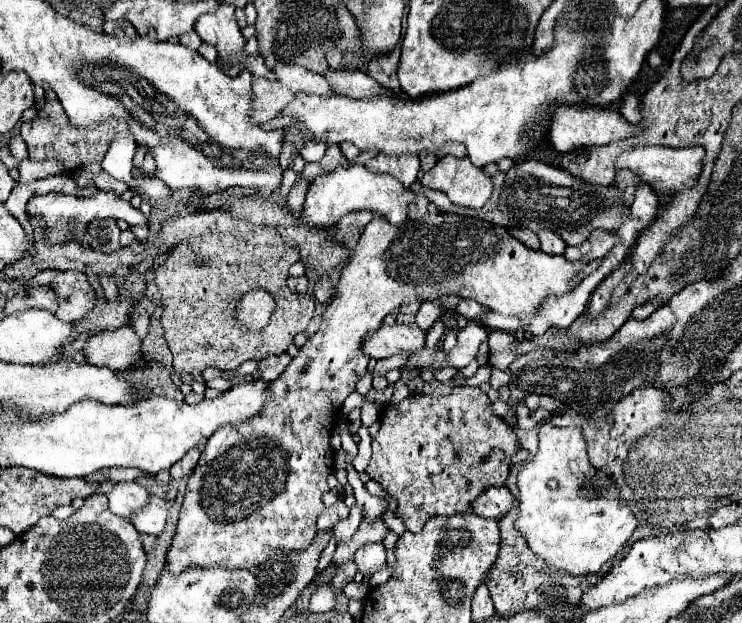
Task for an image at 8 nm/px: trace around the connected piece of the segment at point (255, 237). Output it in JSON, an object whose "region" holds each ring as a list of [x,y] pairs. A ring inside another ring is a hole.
{"region":[[[256,228],[232,246],[214,244],[198,250],[188,244],[174,246],[166,262],[154,270],[154,282],[162,296],[160,306],[164,310],[160,322],[174,356],[174,372],[178,376],[194,374],[208,366],[236,370],[250,358],[262,360],[270,354],[286,352],[294,336],[306,330],[314,314],[314,300],[310,294],[294,294],[286,286],[288,268],[298,260],[298,248],[286,246],[274,228]],[[256,286],[274,296],[276,312],[264,330],[244,332],[234,316],[234,306],[248,288]]]}

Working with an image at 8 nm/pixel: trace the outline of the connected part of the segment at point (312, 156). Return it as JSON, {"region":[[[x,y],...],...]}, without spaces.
{"region":[[[311,140],[306,142],[302,148],[300,148],[300,156],[304,156],[306,162],[318,162],[322,159],[326,151],[326,142],[323,140],[316,141]]]}

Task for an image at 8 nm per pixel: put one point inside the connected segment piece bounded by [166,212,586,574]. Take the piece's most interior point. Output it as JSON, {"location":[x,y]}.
{"location":[255,495]}

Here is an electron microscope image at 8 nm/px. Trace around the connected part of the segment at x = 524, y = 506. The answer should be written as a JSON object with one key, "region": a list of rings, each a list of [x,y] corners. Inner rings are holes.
{"region":[[[554,424],[540,426],[540,448],[536,456],[524,464],[518,474],[518,490],[520,490],[520,504],[518,504],[518,518],[516,528],[528,540],[530,550],[540,556],[548,566],[556,570],[564,570],[570,574],[592,574],[602,568],[604,562],[612,560],[620,546],[628,542],[636,528],[636,518],[628,506],[618,500],[618,488],[612,480],[594,470],[588,462],[584,436],[580,428],[558,428]]]}

